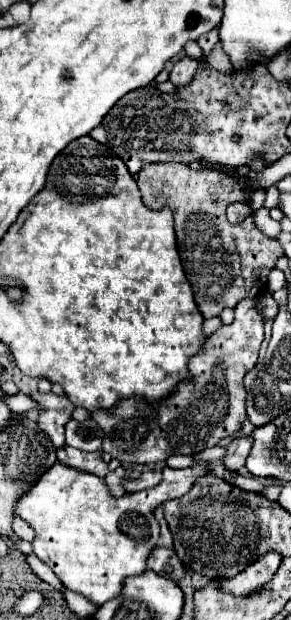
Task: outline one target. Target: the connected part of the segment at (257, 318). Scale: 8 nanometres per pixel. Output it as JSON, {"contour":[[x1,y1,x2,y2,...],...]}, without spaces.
{"contour":[[255,299,241,301,235,307,233,323,219,327,211,337,207,337,203,349,189,359,189,377,185,381,179,381,173,393,169,393,161,401,145,401,139,397,129,397,117,401,111,409,99,409,95,415,91,415,105,431,103,451,107,451,111,457,119,459,125,465,147,465,165,461,169,455,195,455,203,449,215,447,225,437,233,437,247,419,243,377,257,363,261,343,263,343,263,317,255,309]]}

